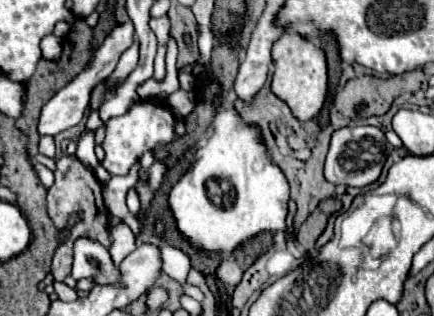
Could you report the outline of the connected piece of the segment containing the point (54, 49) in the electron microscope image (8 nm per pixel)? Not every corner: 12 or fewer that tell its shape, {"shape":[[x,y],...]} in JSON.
{"shape":[[53,34],[41,40],[45,58],[57,60],[61,54],[61,38]]}

